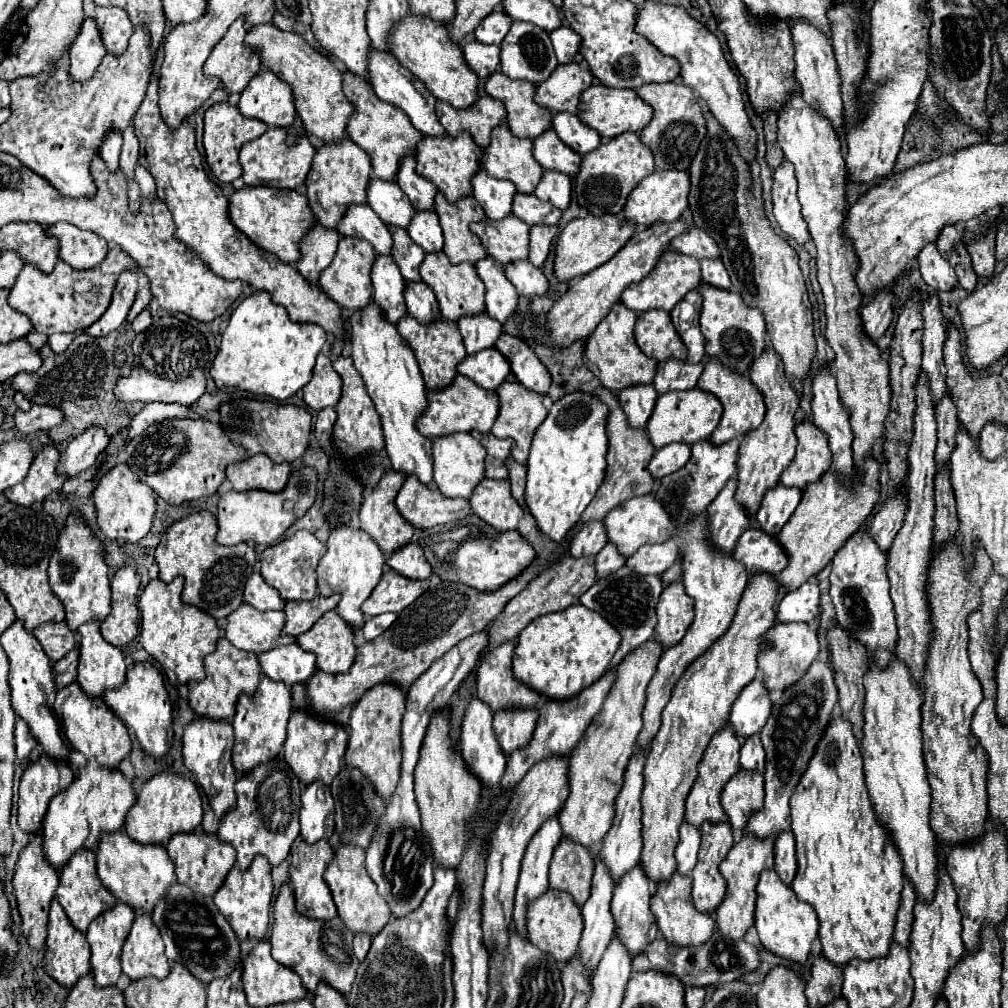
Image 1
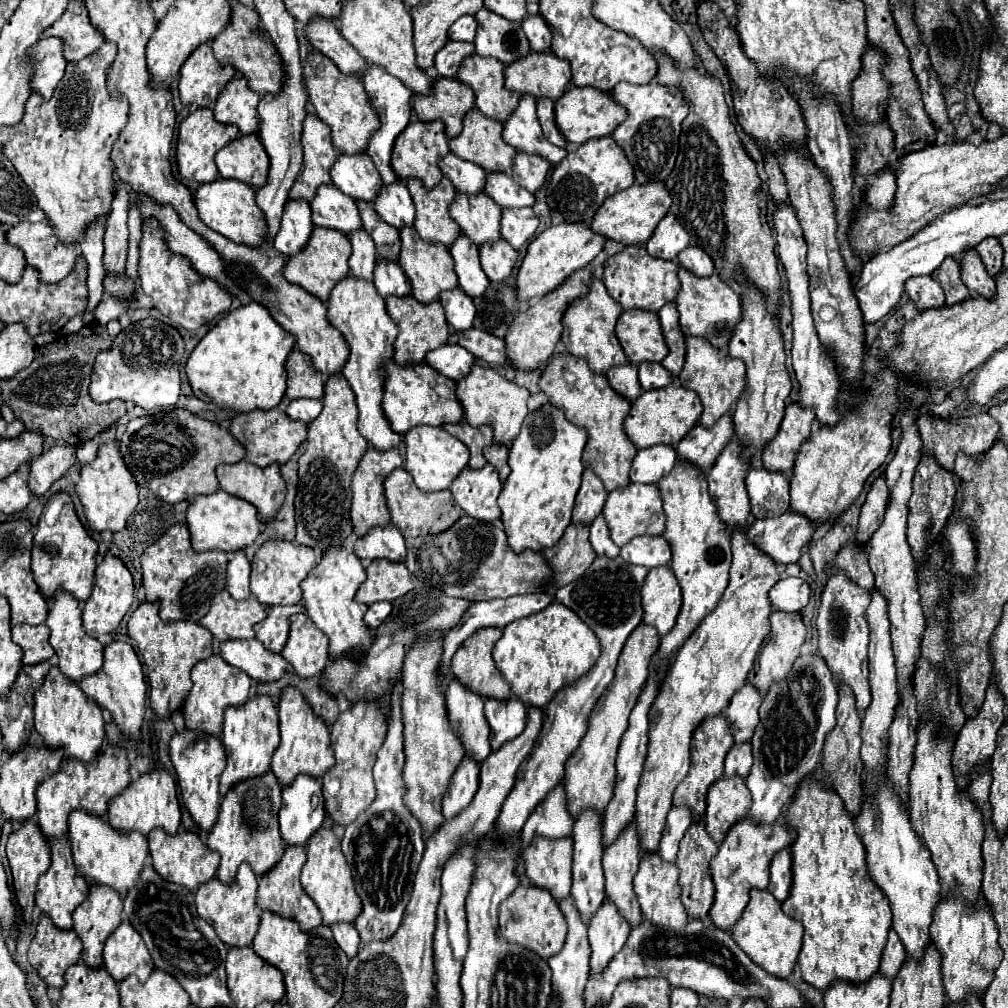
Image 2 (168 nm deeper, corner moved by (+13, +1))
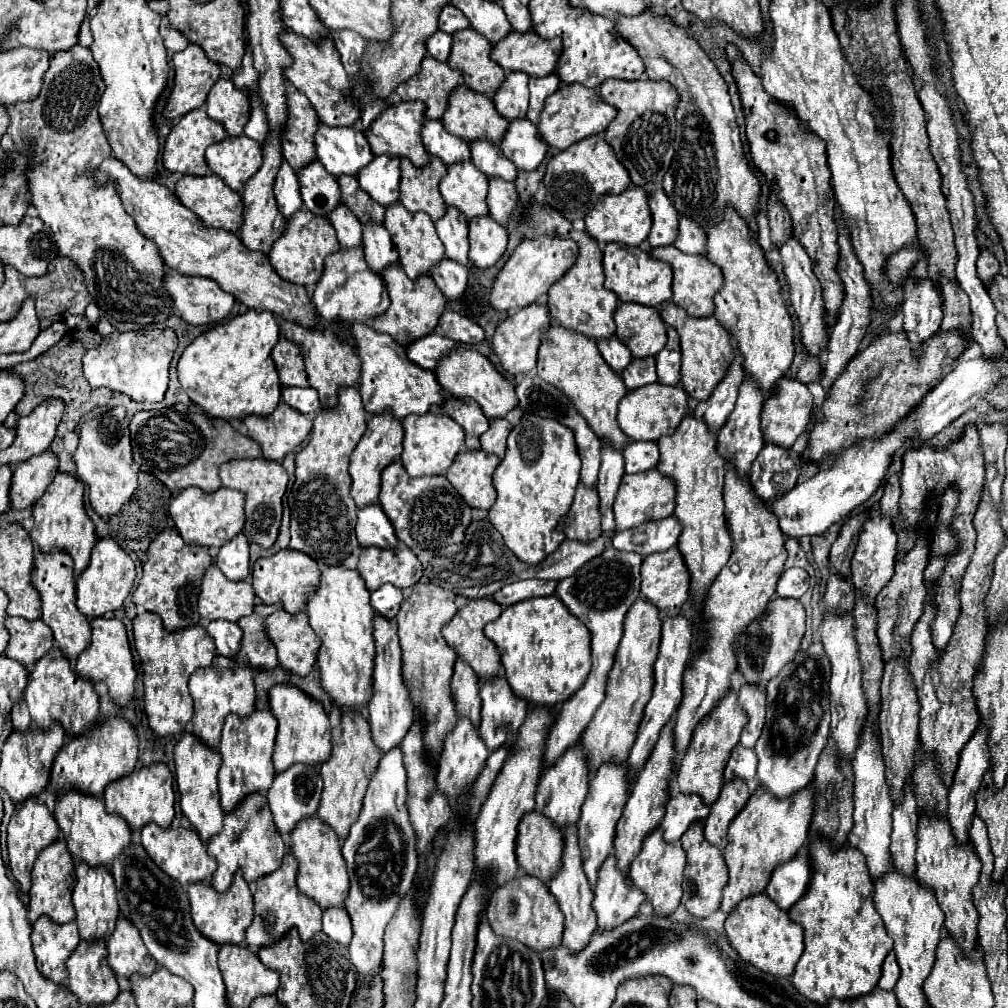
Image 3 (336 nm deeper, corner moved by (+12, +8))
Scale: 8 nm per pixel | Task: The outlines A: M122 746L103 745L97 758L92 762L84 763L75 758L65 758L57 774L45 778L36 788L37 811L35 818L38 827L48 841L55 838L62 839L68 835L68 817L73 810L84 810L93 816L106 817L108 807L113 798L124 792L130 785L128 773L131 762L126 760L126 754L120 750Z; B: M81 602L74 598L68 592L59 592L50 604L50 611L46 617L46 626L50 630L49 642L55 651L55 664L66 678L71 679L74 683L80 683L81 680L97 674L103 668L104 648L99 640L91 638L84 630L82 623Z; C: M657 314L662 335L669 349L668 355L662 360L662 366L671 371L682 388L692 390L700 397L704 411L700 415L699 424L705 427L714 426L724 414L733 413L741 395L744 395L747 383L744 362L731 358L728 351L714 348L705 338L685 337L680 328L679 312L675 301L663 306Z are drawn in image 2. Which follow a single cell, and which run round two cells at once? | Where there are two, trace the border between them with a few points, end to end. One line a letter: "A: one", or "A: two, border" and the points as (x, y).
A: one
B: one
C: two, border (686, 337), (685, 358), (681, 370), (676, 377)

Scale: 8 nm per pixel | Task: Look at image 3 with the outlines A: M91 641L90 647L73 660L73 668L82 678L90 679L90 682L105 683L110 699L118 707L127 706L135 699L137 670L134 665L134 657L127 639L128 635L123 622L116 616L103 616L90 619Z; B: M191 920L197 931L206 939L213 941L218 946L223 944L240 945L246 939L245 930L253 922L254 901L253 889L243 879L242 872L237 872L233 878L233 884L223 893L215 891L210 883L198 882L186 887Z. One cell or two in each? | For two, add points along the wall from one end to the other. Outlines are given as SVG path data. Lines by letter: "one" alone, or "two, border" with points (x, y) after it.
A: one
B: one

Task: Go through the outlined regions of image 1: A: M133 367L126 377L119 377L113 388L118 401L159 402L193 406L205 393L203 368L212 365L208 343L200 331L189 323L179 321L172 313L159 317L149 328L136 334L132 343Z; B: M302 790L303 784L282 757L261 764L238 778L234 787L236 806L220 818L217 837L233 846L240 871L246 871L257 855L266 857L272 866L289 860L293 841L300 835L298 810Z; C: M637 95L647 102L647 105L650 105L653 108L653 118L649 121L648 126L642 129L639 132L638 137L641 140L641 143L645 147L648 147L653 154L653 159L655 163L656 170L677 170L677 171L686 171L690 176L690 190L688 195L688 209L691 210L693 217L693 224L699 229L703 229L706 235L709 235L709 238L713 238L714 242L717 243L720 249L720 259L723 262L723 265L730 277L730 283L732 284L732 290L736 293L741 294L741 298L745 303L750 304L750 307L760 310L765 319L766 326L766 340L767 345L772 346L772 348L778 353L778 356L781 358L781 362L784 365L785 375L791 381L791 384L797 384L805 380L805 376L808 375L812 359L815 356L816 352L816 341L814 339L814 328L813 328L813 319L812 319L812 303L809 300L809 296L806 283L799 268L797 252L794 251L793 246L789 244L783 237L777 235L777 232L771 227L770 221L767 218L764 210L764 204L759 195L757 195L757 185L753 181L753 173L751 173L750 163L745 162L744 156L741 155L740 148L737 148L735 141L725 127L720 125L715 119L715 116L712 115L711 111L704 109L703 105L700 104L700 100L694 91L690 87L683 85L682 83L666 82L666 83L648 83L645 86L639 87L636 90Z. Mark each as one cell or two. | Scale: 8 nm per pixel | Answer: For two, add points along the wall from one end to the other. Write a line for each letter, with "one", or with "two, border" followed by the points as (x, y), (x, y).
A: one
B: one
C: two, border (704, 109), (703, 115), (706, 131), (698, 144), (696, 152), (692, 156), (688, 171)

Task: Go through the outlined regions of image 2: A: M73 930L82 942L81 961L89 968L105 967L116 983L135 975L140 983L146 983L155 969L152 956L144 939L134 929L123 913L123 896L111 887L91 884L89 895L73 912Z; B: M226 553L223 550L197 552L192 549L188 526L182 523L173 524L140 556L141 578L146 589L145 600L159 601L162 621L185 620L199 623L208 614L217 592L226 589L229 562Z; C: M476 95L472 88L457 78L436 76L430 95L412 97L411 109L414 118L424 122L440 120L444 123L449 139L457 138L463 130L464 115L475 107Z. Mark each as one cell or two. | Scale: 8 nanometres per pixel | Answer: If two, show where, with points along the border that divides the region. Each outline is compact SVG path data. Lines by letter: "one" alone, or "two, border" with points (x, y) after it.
A: two, border (123, 915), (119, 924), (103, 944), (103, 966)
B: one
C: one

